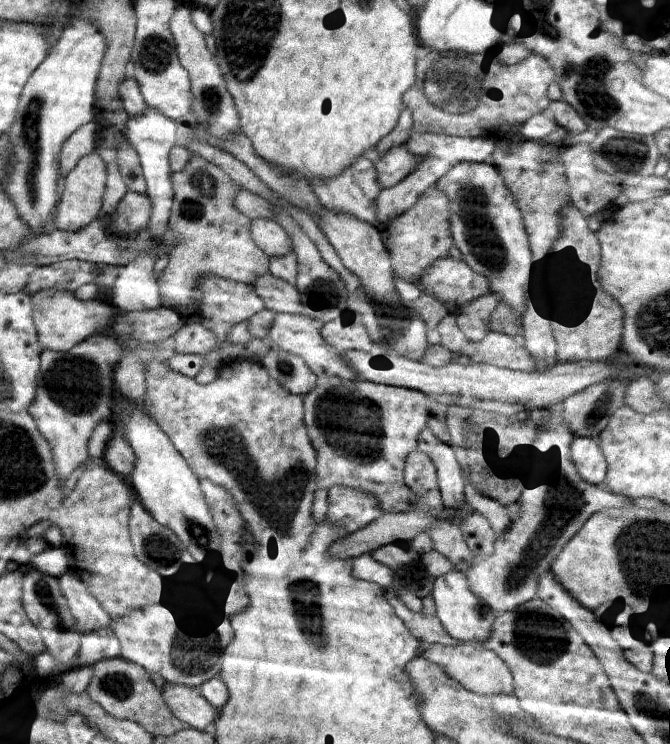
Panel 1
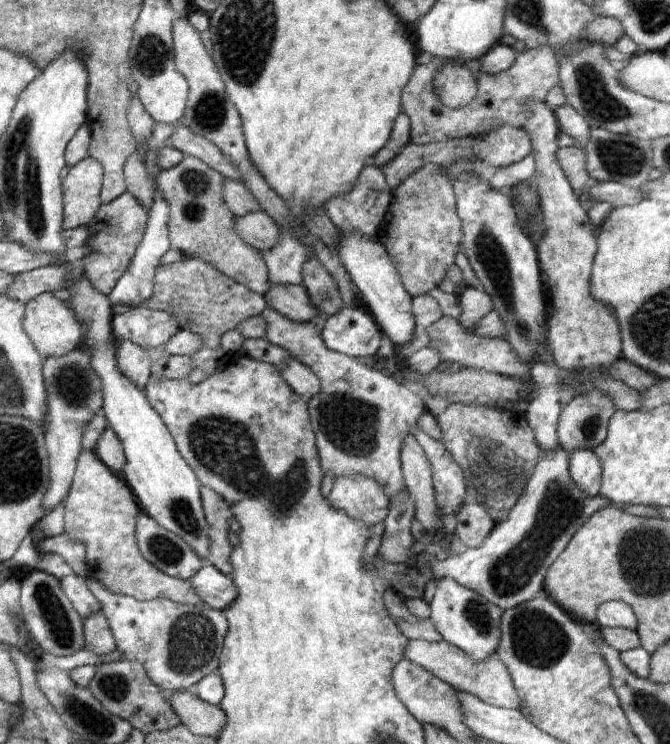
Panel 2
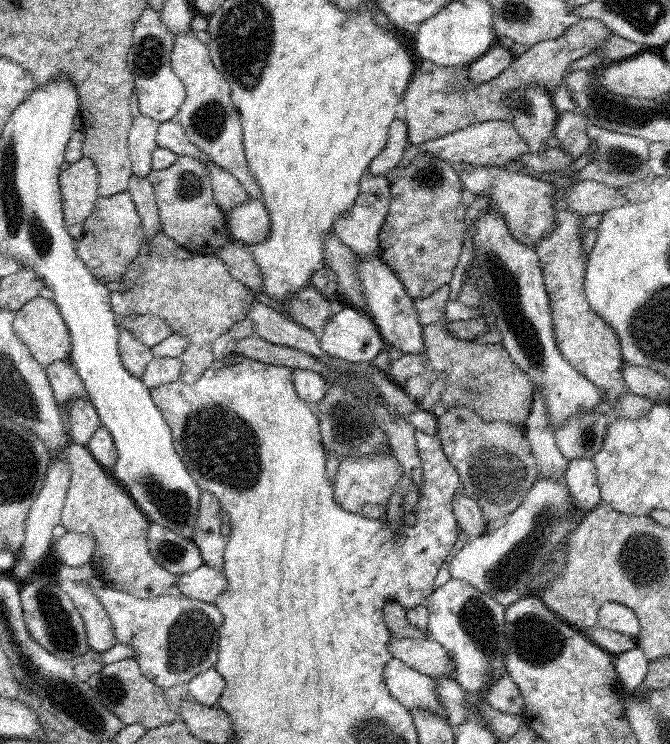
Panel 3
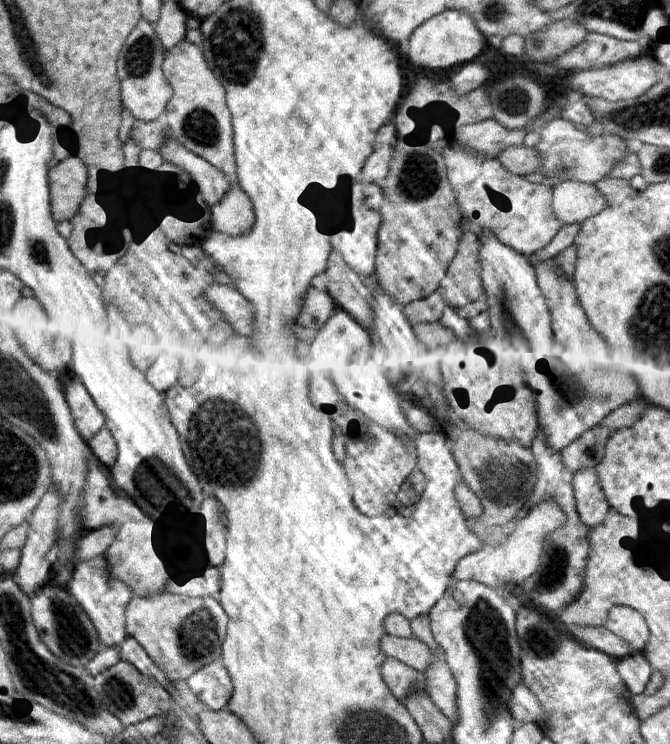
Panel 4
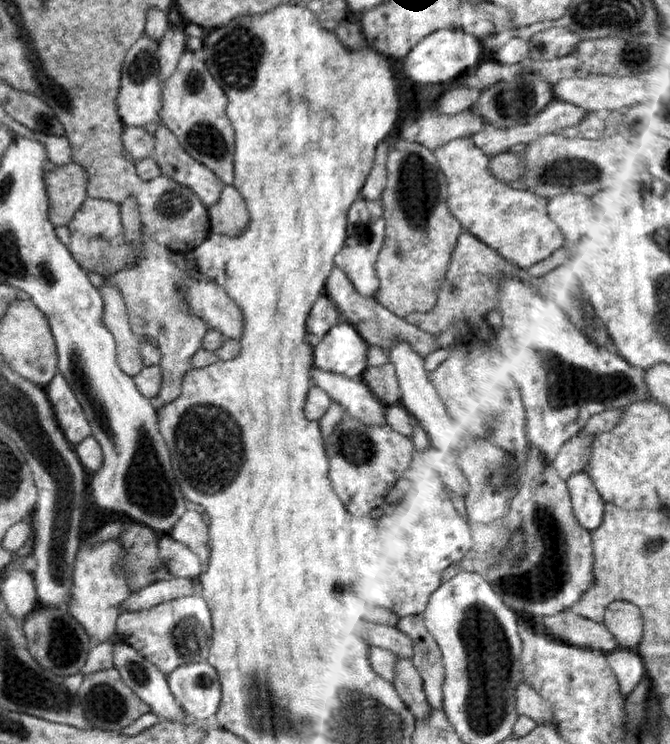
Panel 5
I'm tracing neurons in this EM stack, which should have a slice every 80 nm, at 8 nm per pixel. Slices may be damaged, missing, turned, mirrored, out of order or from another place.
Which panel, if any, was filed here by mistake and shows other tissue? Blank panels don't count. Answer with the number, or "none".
none

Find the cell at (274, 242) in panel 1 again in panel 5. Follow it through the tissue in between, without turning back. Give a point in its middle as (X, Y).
(229, 217)

